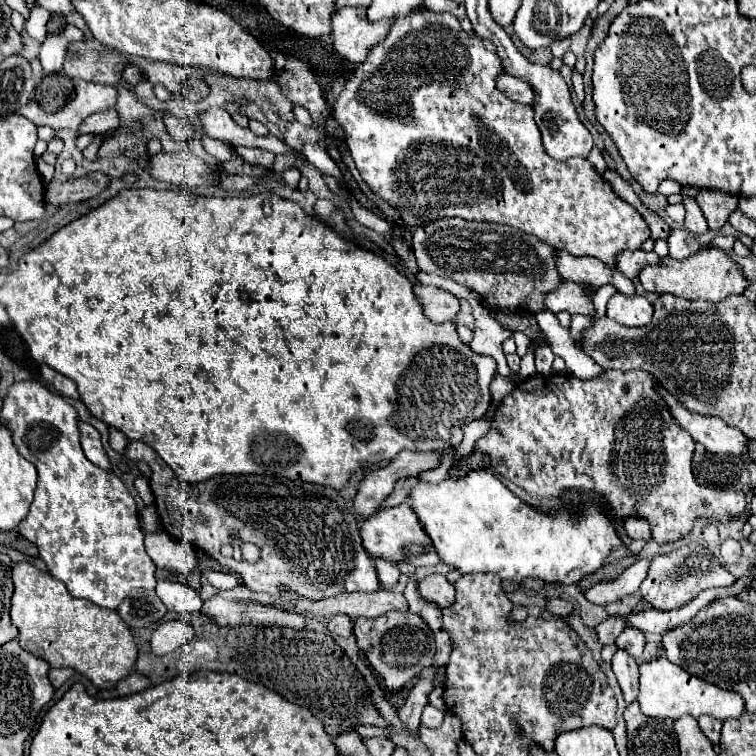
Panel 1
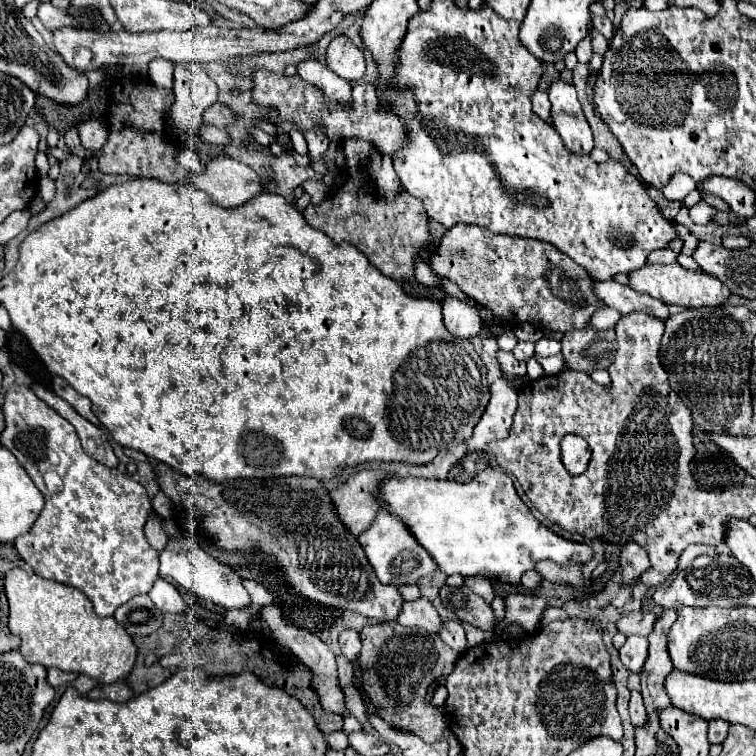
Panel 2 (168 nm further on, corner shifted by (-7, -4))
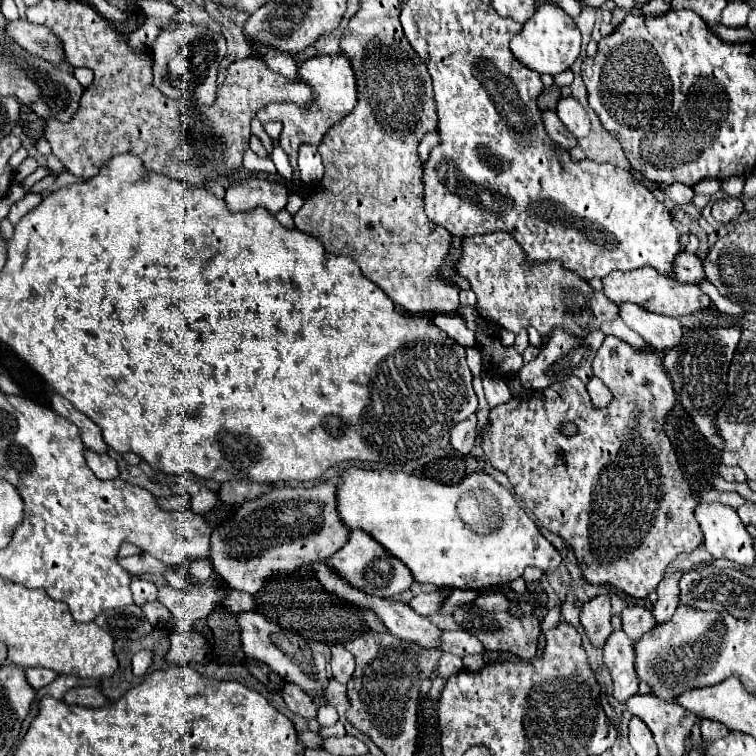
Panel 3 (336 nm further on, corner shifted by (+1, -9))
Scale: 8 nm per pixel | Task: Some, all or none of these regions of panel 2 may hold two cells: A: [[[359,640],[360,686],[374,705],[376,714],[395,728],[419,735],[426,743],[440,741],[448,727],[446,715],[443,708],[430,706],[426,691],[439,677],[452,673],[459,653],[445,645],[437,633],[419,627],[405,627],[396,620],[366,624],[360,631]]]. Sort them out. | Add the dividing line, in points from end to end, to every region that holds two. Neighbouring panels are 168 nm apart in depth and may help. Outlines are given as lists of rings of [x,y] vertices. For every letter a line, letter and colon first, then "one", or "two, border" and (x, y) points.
A: one

